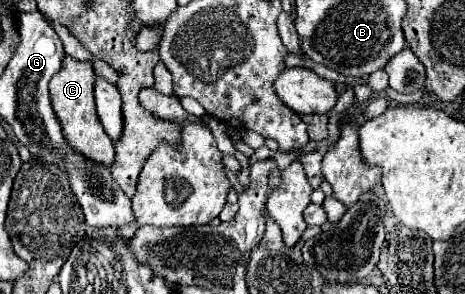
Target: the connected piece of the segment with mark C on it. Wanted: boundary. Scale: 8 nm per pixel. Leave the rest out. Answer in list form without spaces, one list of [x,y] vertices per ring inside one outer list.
[[[66,55],[62,69],[50,79],[50,101],[52,109],[60,121],[66,143],[84,159],[90,159],[98,165],[110,167],[114,163],[114,143],[102,129],[94,107],[94,69],[90,61],[76,61]]]

